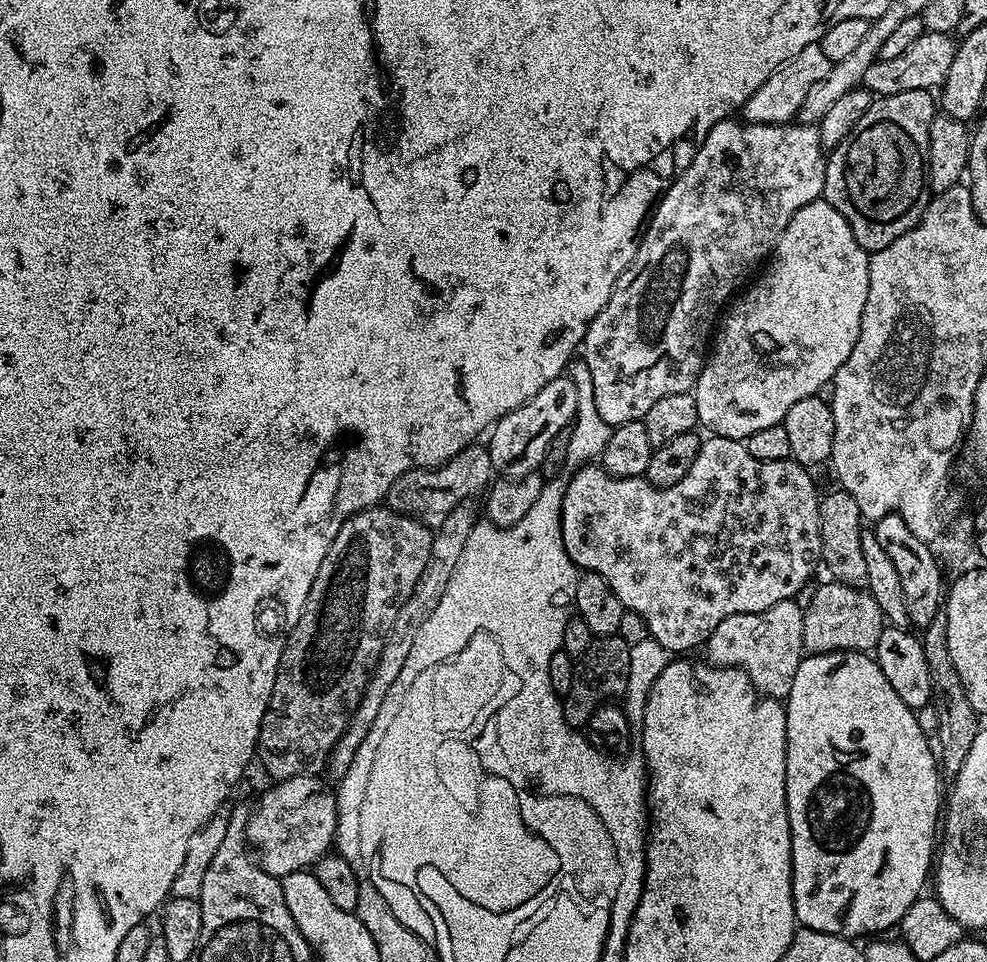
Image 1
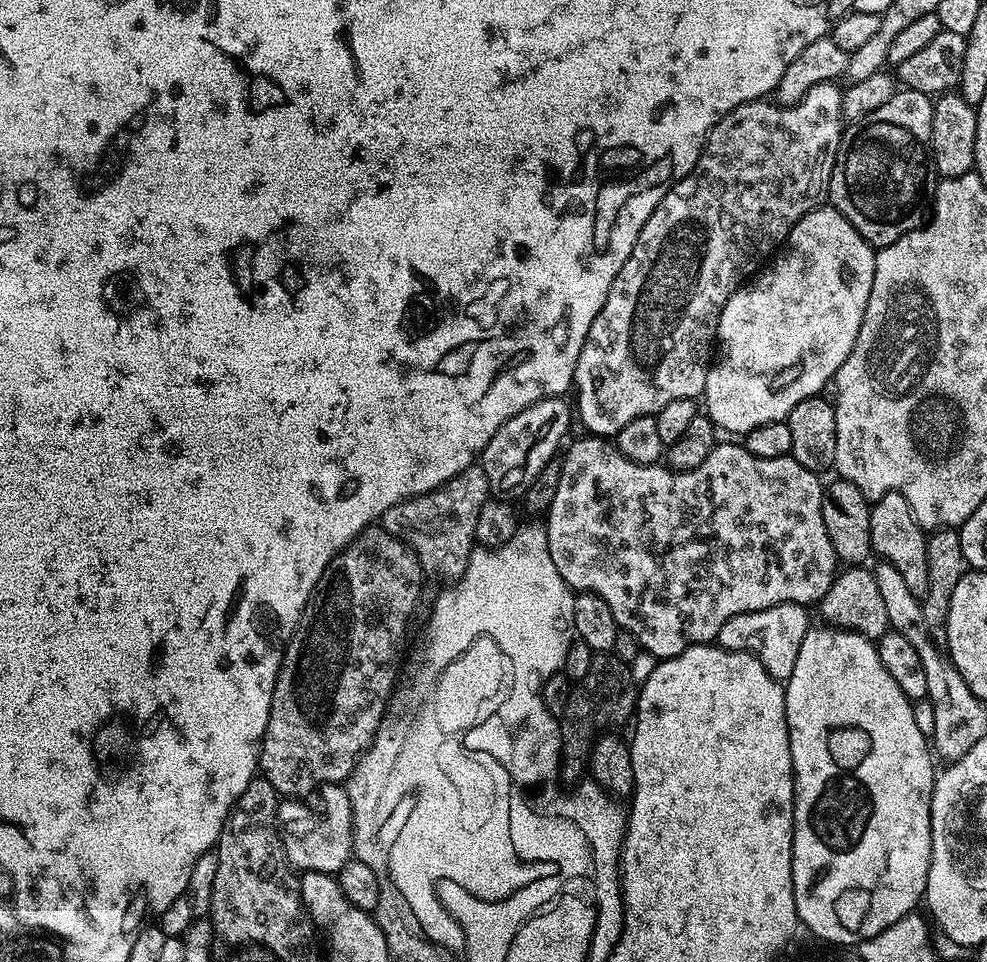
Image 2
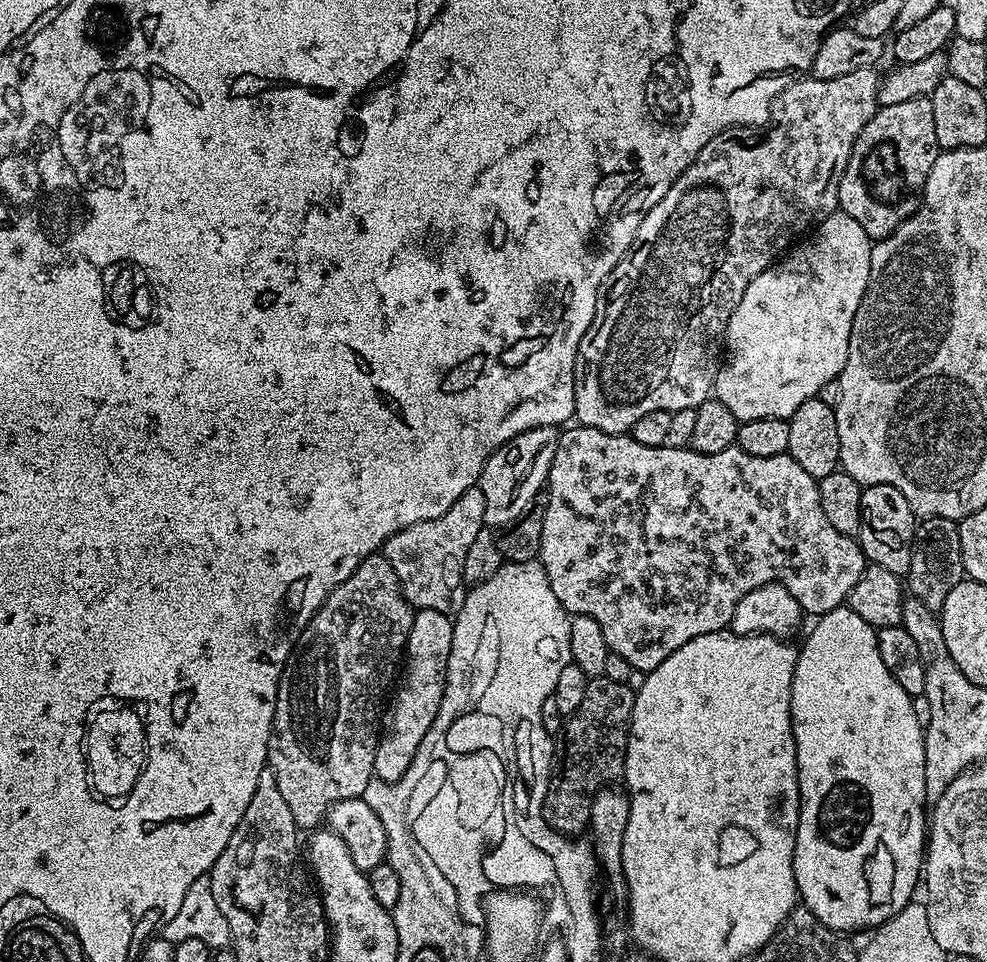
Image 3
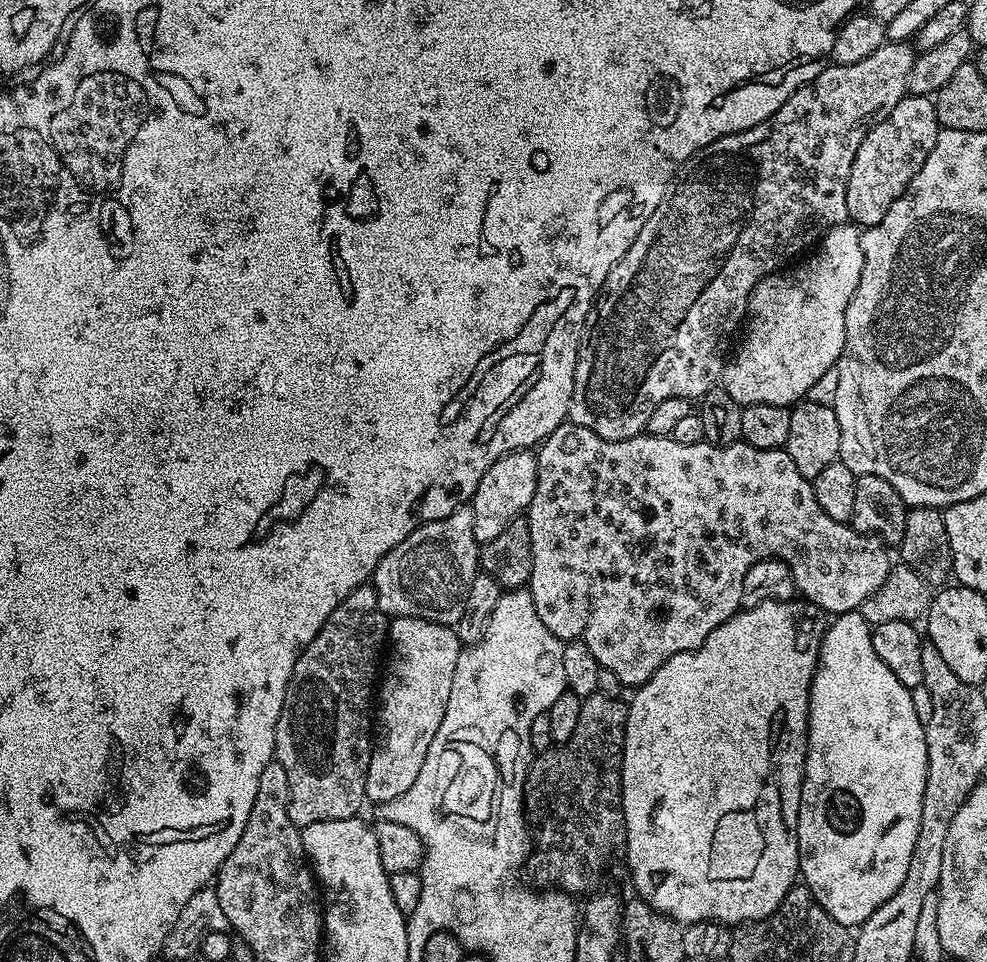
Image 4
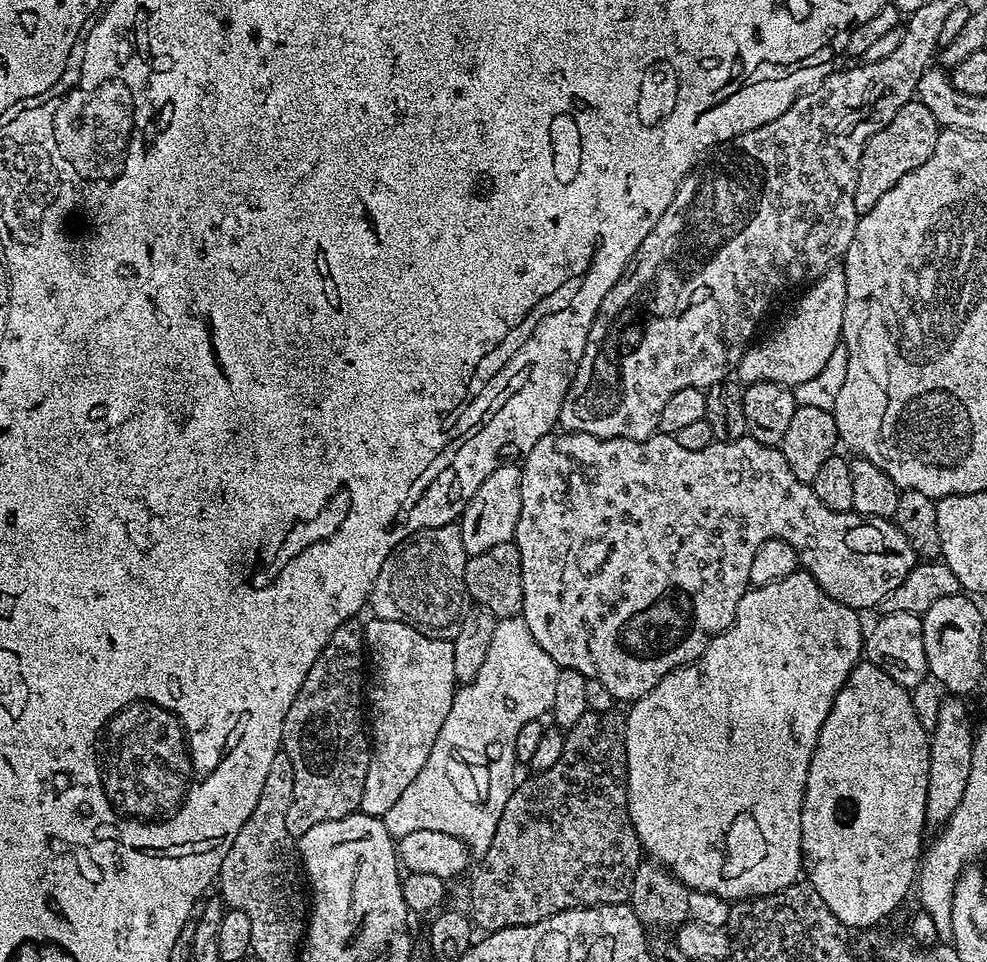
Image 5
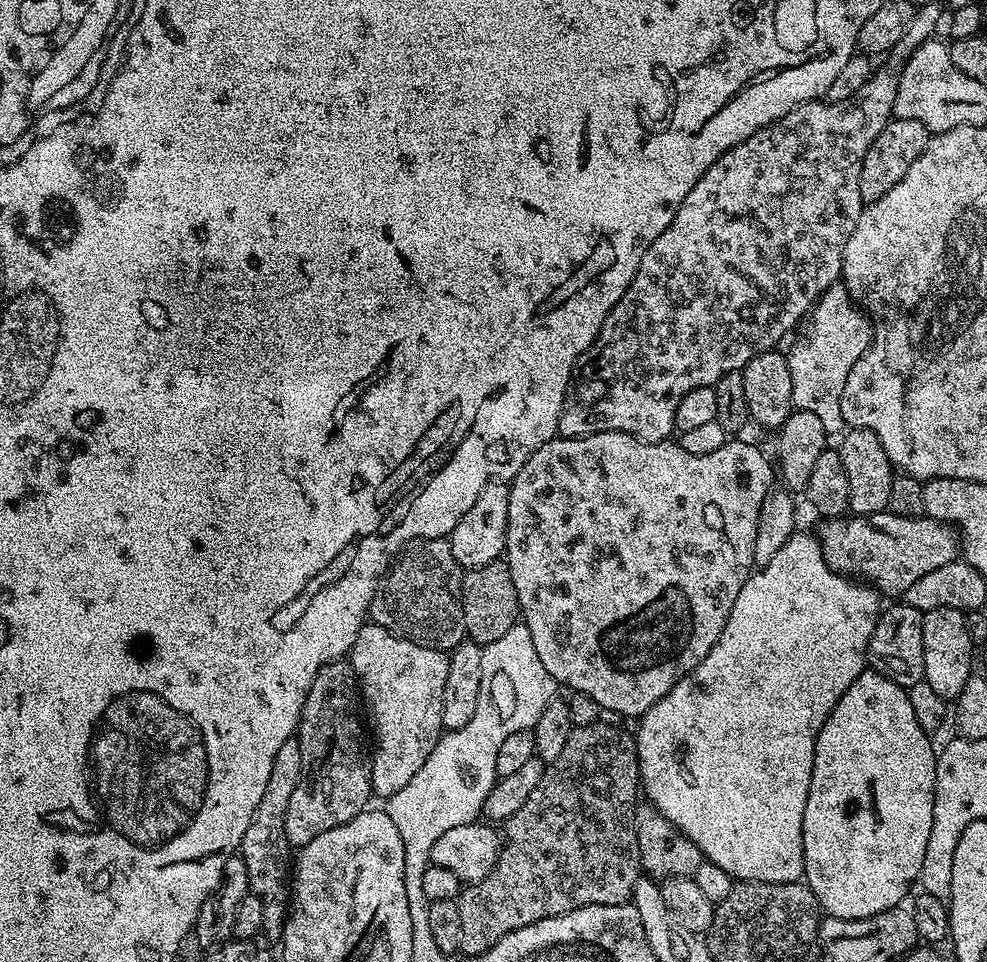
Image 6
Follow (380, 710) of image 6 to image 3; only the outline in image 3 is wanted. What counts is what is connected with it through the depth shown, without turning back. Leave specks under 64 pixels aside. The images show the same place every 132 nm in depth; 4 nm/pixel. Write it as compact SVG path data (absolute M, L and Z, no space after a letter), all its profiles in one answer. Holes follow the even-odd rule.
M421 608L413 615L406 649L406 668L408 664L412 673L399 681L400 689L398 684L387 701L380 725L380 740L376 744L375 779L394 783L403 778L410 762L414 762L414 754L418 754L418 746L422 746L422 738L426 738L426 730L430 730L442 706L443 672L450 658L452 621L449 613L438 610Z

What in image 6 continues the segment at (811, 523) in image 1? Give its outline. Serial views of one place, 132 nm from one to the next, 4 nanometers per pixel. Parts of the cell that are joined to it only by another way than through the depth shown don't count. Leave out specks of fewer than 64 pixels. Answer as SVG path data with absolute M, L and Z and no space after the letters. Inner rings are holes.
M595 432L589 436L557 438L533 450L522 470L512 477L508 484L510 510L504 556L510 578L514 578L522 623L530 630L530 638L534 638L534 650L538 650L542 666L550 670L557 685L564 687L565 684L572 692L590 694L605 713L617 712L620 716L639 718L686 673L697 668L706 654L710 654L710 646L718 642L718 634L722 634L730 610L734 610L738 590L742 590L753 571L754 534L758 530L762 502L774 488L773 461L764 457L762 449L736 439L740 438L729 439L722 450L714 450L714 454L686 454L679 443L651 444L625 432ZM890 511L875 512L873 516L854 516L849 515L847 518L828 518L823 521L820 532L818 531L818 539L820 549L824 555L824 560L835 572L843 572L849 578L859 578L863 583L873 587L877 592L888 598L903 597L906 590L910 590L910 586L914 586L914 582L918 582L918 578L922 578L922 574L930 574L930 570L938 570L938 566L946 566L946 562L957 559L958 556L958 540L954 535L953 529L949 525L931 518L917 518L914 516L899 516Z

